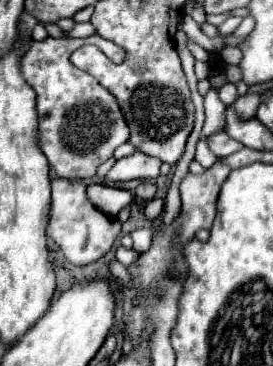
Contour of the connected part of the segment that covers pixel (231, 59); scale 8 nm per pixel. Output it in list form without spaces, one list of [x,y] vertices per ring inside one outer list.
[[[225,46],[220,55],[227,65],[238,65],[242,59],[242,52],[238,47]]]

